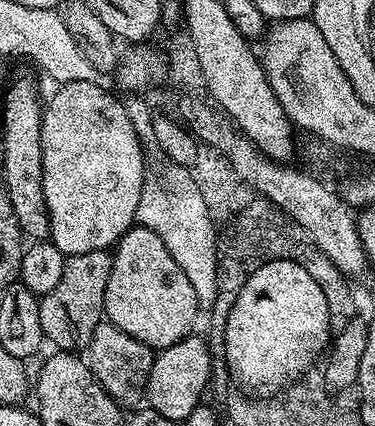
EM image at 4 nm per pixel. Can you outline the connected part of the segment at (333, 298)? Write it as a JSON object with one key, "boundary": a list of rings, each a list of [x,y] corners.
{"boundary":[[[256,198],[229,220],[224,228],[225,233],[220,233],[219,243],[216,245],[218,297],[236,296],[247,277],[255,274],[255,270],[259,270],[259,266],[267,262],[294,260],[299,266],[303,266],[303,270],[307,270],[307,274],[311,274],[311,278],[315,278],[319,290],[323,290],[323,298],[327,298],[330,333],[339,333],[352,320],[358,319],[357,296],[349,285],[352,284],[350,277],[341,273],[339,266],[335,266],[335,262],[331,262],[331,258],[327,258],[327,254],[323,254],[323,250],[319,250],[315,242],[311,242],[311,234],[307,234],[307,230],[303,230],[303,226],[299,226],[299,222],[295,222],[295,218],[288,216],[282,208],[272,204],[270,200]]]}

